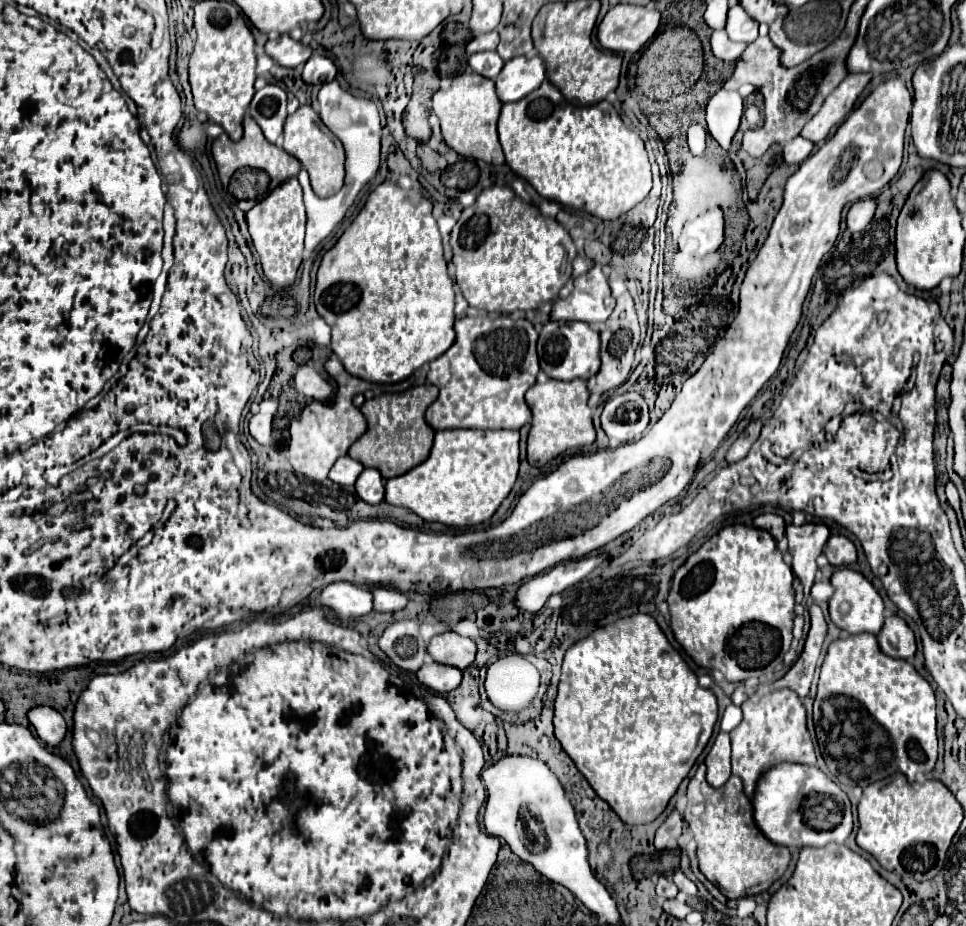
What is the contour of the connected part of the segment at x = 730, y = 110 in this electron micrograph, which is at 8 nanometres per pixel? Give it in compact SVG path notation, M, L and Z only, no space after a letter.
M718 90L706 104L706 124L708 124L708 132L712 134L712 130L720 128L716 124L724 124L722 132L734 132L738 130L736 124L740 124L742 118L742 96L738 92L730 92L730 90Z

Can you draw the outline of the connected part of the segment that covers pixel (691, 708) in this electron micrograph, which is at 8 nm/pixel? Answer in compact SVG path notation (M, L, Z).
M632 614L631 616L620 618L616 622L604 626L604 628L596 628L590 636L586 636L584 640L578 640L576 644L572 644L566 650L566 654L564 654L562 676L560 676L560 684L558 684L558 696L556 696L556 712L554 712L554 732L556 732L556 738L562 744L562 748L566 750L566 754L572 758L572 762L576 764L576 768L590 782L590 786L594 788L594 792L604 802L608 802L610 808L626 824L648 824L648 822L656 820L664 812L668 800L672 798L672 794L676 792L676 788L680 786L680 782L690 772L690 768L694 766L696 758L702 754L704 746L708 744L716 720L718 720L716 696L712 694L712 690L704 690L704 688L698 686L696 674L684 662L684 658L680 656L680 652L670 646L670 642L666 640L664 632L660 630L658 622L652 616Z

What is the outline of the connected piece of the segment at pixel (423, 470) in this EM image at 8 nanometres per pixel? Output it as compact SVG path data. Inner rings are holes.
M438 430L434 446L426 462L410 472L386 480L386 502L404 506L428 522L442 522L446 526L474 526L486 522L510 494L520 466L520 436L516 430Z

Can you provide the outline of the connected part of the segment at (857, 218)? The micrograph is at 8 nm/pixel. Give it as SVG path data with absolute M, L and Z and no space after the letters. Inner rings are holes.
M862 198L854 202L846 214L846 226L850 232L860 232L866 228L866 224L872 220L876 210L874 198Z

